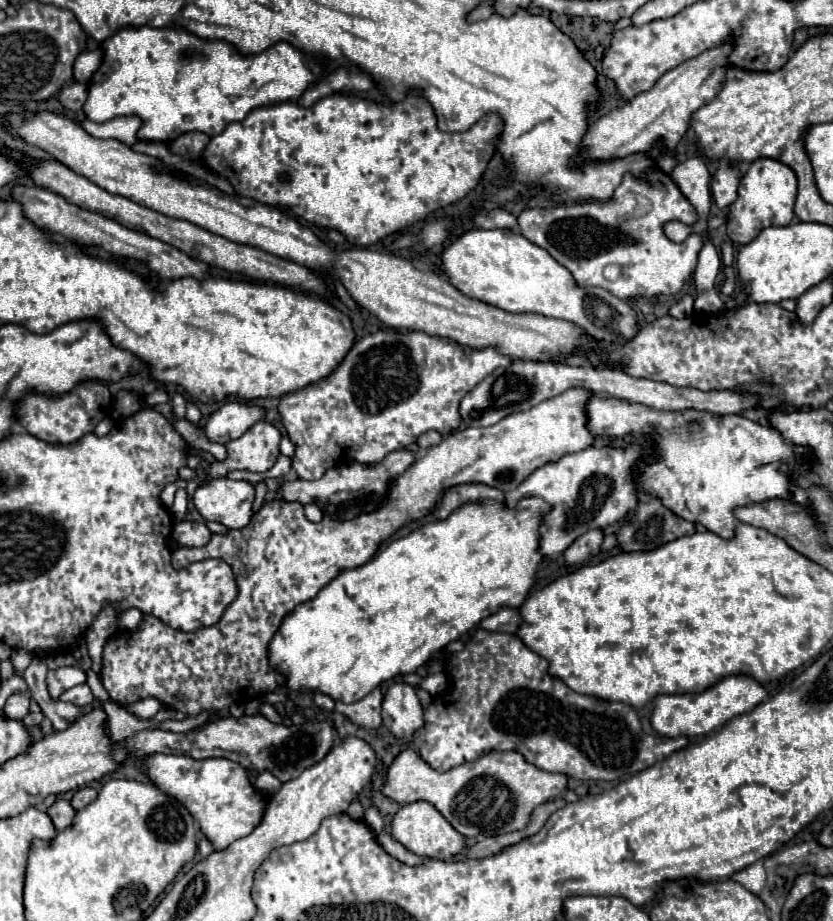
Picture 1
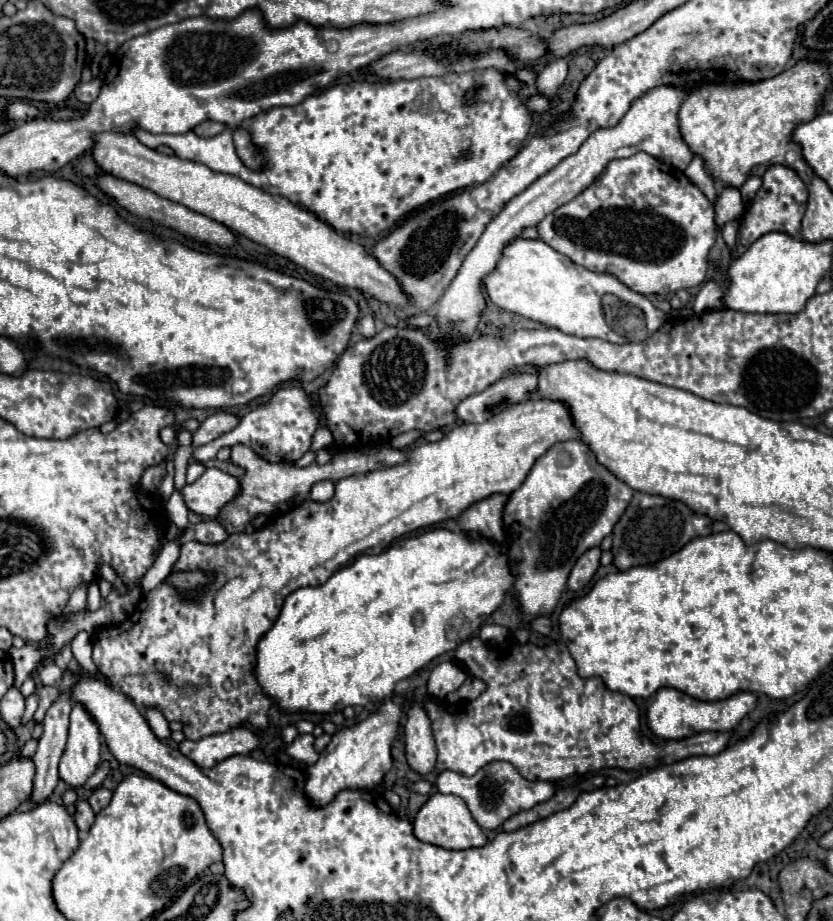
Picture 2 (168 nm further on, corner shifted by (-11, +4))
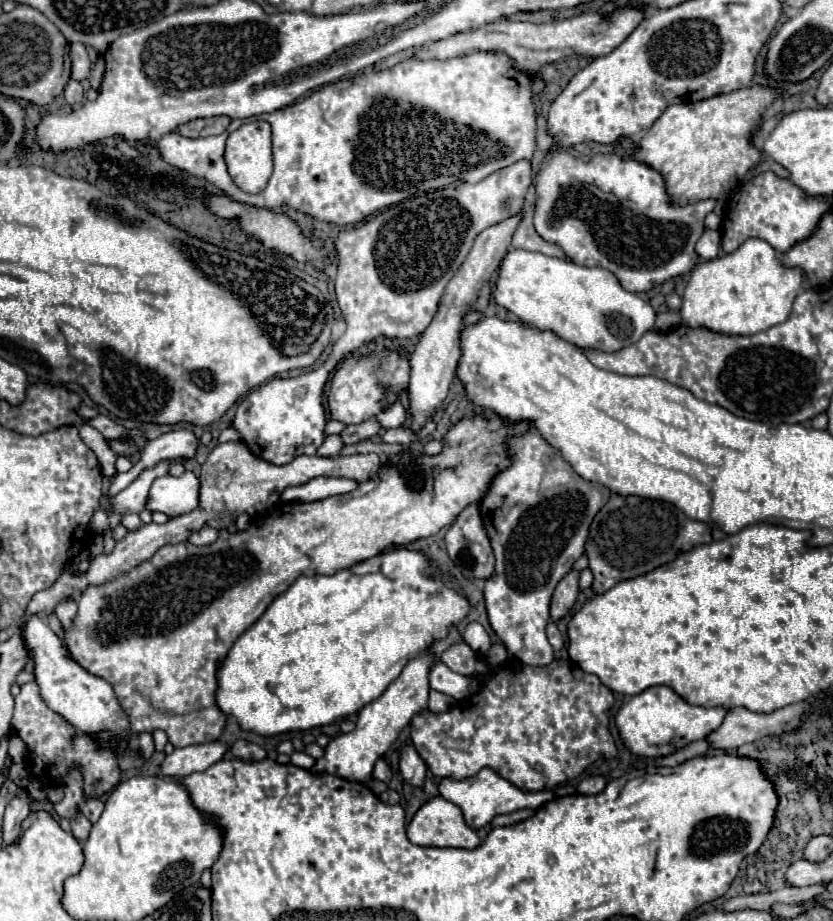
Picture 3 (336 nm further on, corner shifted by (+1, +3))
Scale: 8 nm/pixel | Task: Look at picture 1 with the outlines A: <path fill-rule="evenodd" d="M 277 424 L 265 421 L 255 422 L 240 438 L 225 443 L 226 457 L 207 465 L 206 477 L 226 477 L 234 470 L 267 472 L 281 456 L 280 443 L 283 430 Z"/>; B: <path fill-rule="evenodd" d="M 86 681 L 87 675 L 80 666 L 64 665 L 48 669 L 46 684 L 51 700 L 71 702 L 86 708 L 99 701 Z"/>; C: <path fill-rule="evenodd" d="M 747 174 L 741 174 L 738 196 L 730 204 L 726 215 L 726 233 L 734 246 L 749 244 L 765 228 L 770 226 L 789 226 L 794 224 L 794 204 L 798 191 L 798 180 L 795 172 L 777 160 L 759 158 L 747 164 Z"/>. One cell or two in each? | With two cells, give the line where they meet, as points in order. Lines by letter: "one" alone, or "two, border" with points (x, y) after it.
A: one
B: two, border (85, 683), (78, 683), (70, 687), (58, 698), (59, 700)
C: one

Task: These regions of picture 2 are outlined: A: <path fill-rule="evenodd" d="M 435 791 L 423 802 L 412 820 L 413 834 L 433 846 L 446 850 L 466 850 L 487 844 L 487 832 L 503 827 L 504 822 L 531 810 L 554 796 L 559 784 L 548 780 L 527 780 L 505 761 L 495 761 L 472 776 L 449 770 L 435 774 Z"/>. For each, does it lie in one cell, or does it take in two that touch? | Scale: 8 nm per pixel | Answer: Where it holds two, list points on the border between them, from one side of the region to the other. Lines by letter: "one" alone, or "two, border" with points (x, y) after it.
A: two, border (435, 791), (457, 795), (464, 802), (471, 817), (486, 832)

